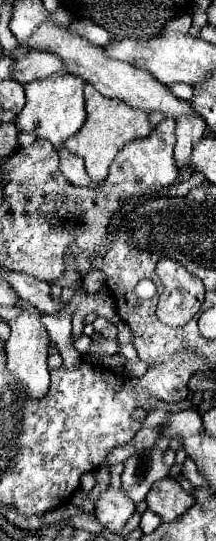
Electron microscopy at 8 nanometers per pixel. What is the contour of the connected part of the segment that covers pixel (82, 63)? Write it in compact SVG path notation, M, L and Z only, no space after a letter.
M44 22L36 32L34 36L24 44L24 46L30 46L34 50L48 50L48 52L54 52L58 54L68 70L72 74L78 74L82 76L86 82L94 84L96 90L100 94L104 94L106 98L118 98L122 102L126 102L128 106L132 108L138 108L138 110L144 110L144 112L162 112L164 118L178 118L178 116L194 116L196 112L192 110L190 102L186 100L180 100L176 98L164 84L160 84L150 72L146 70L140 70L136 66L128 66L126 62L120 62L120 60L112 60L108 58L100 46L94 46L90 44L88 40L76 36L76 34L70 34L66 28L58 28L54 26L52 22Z

